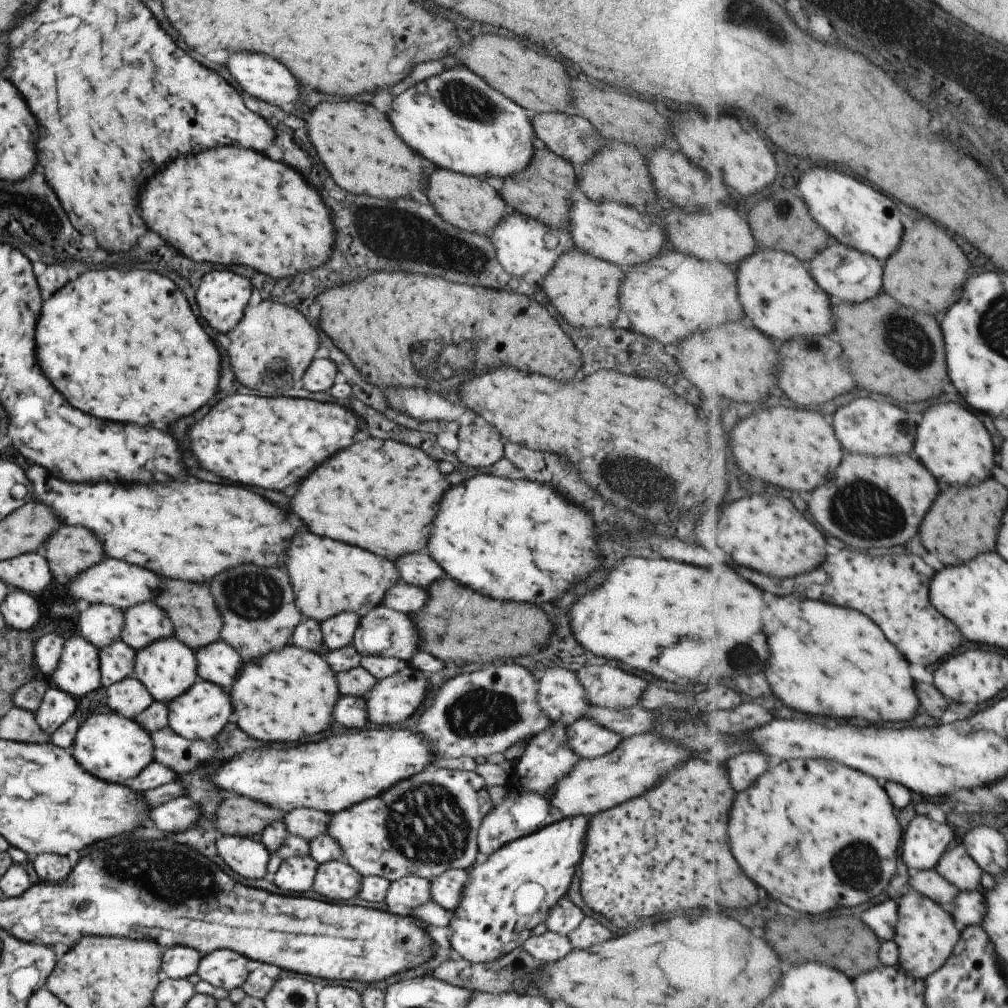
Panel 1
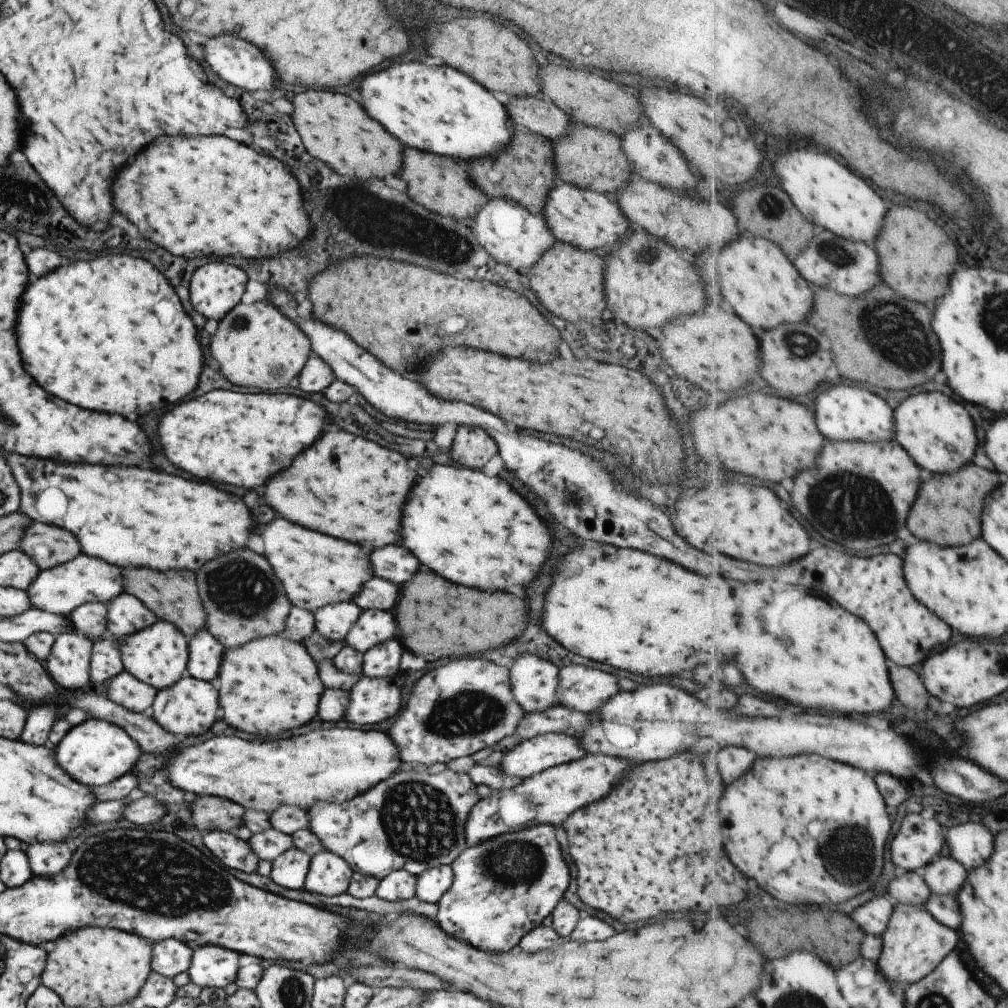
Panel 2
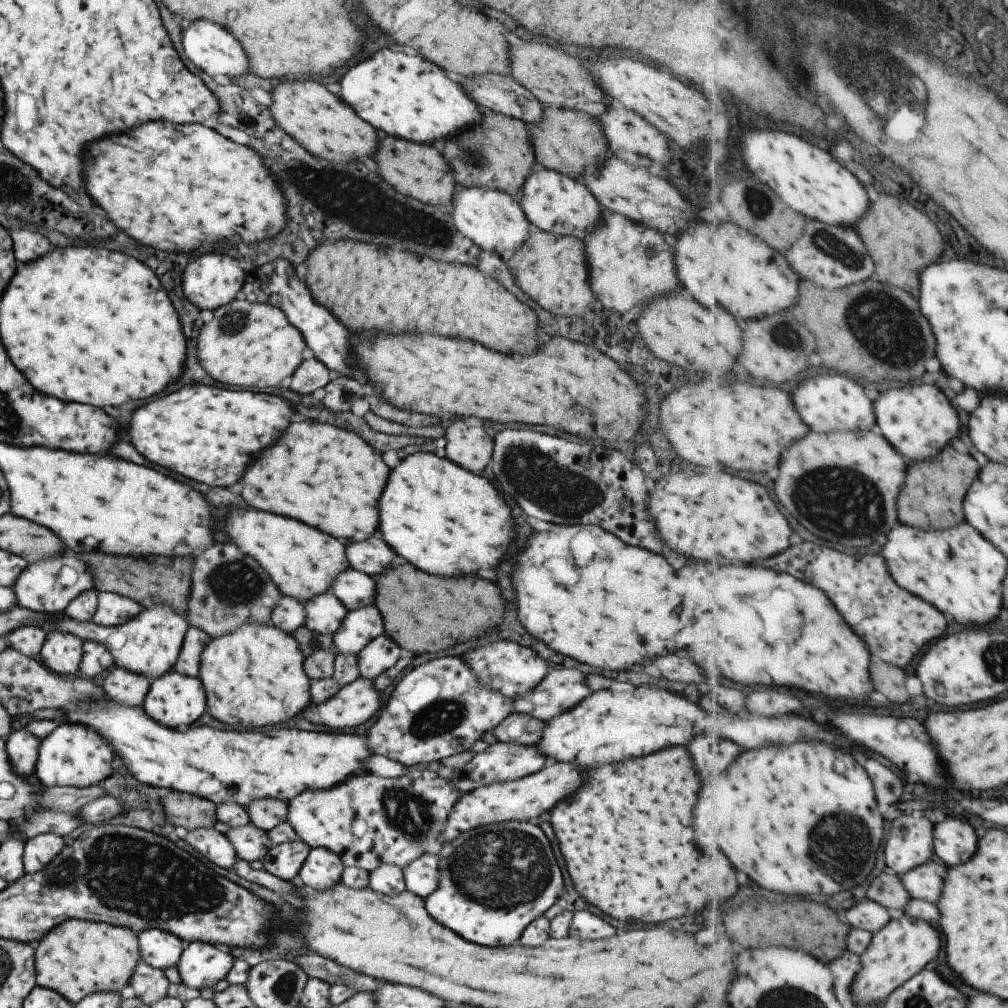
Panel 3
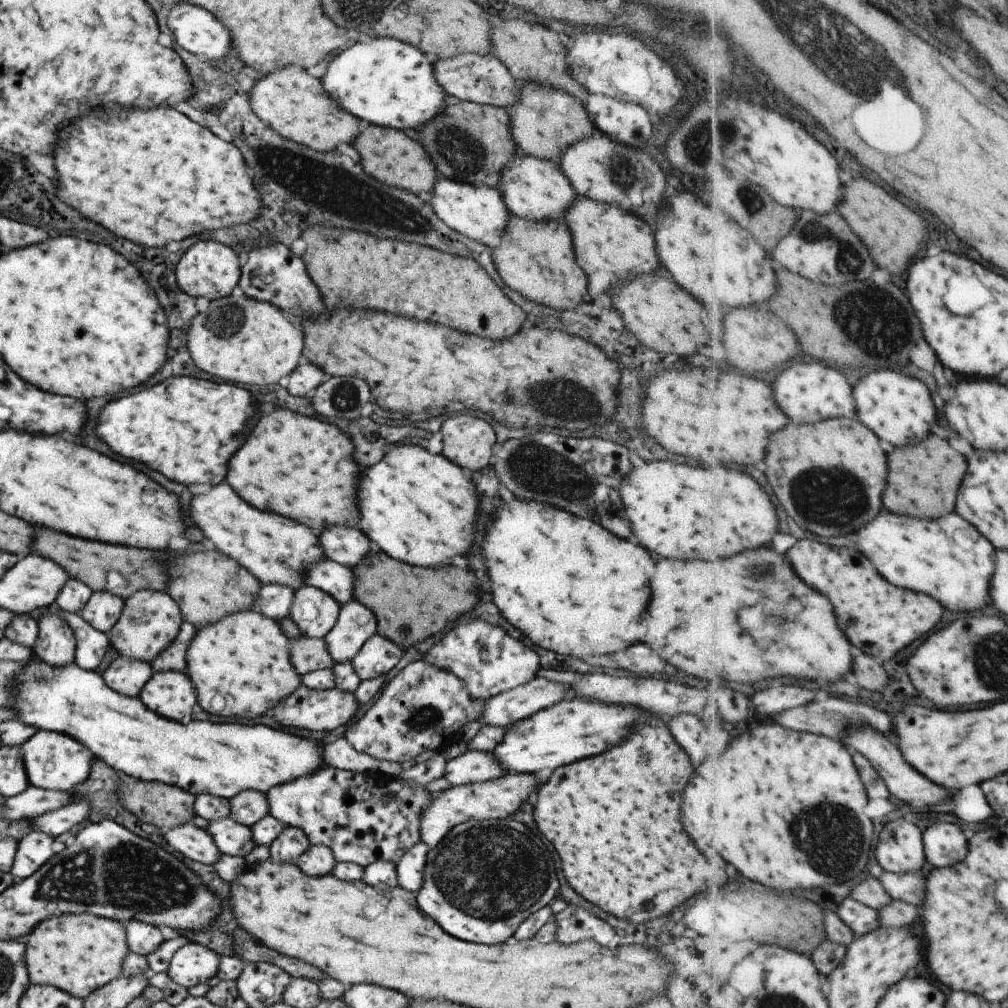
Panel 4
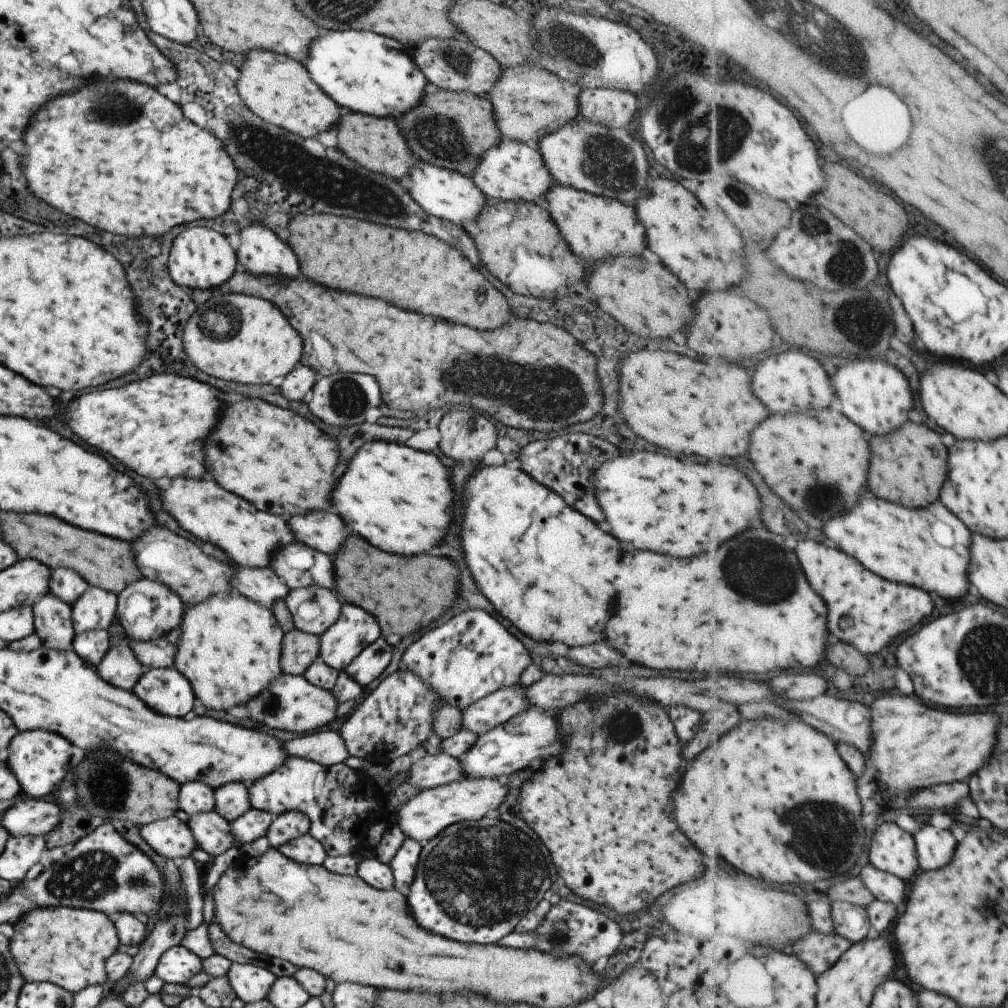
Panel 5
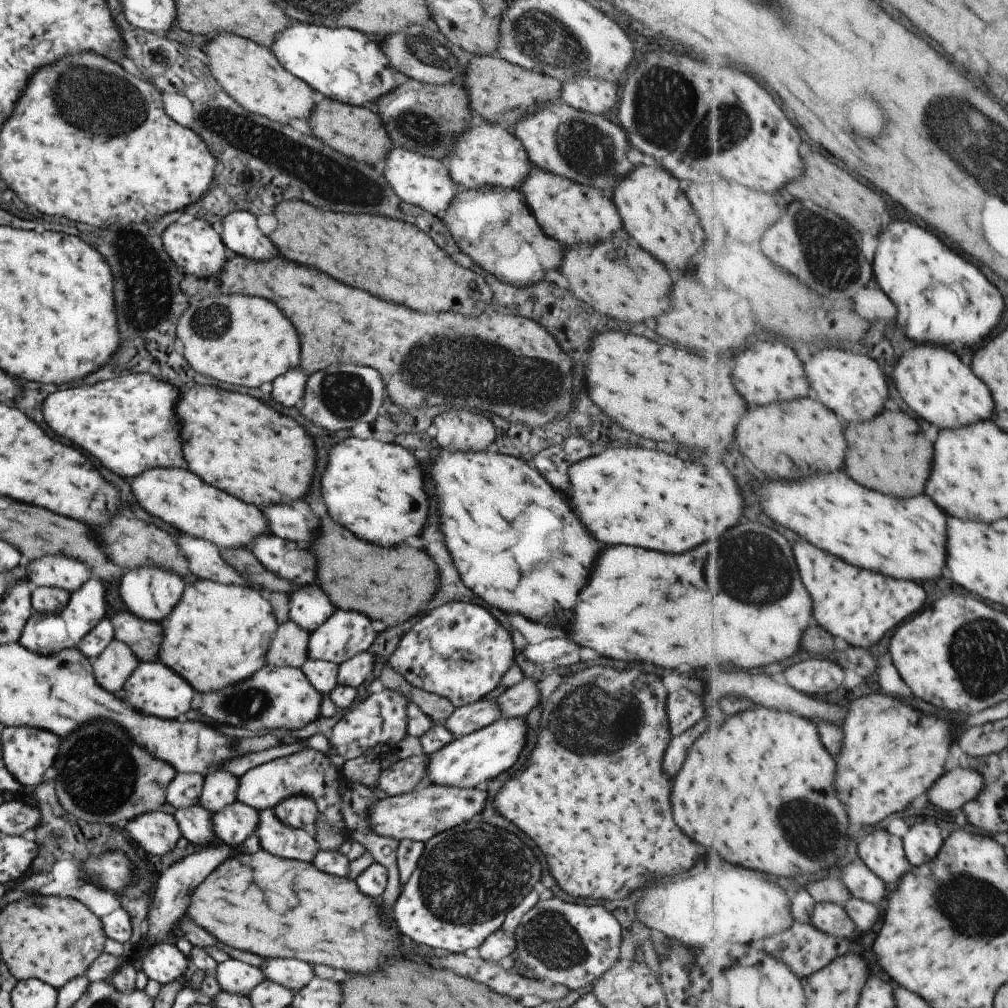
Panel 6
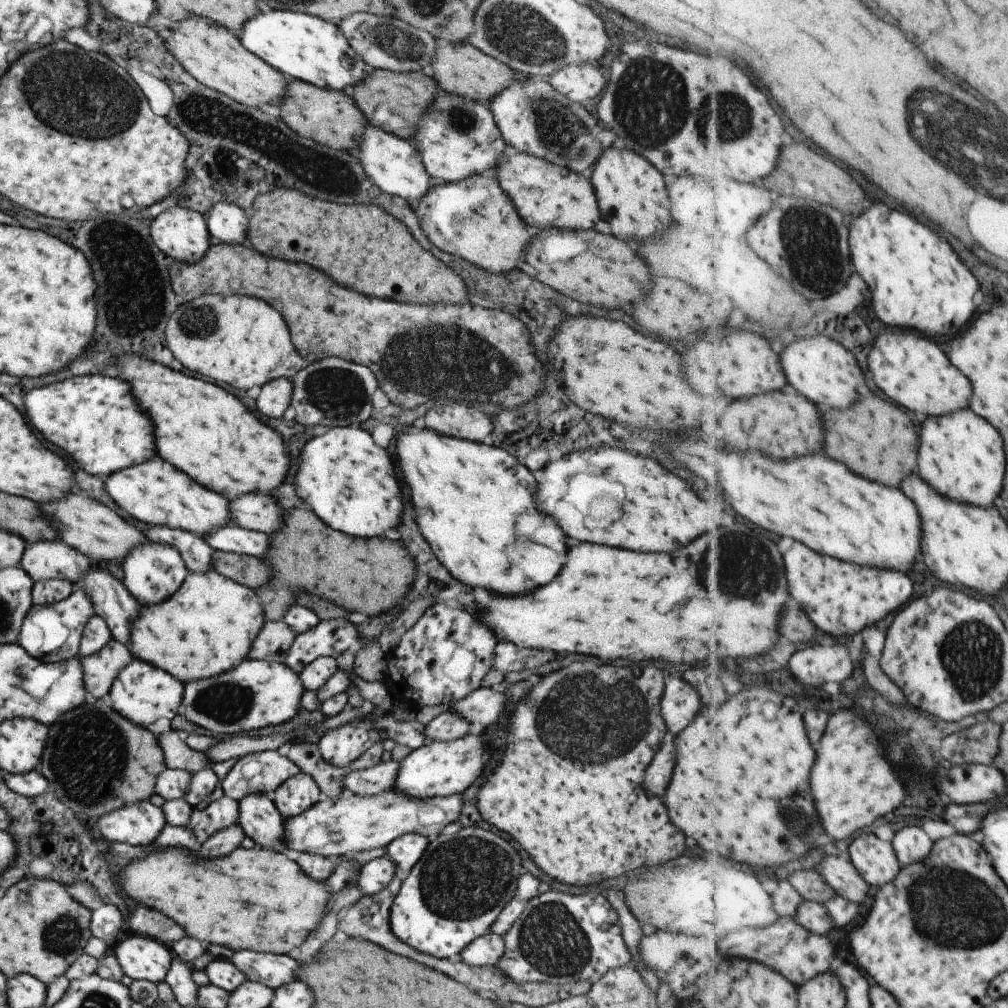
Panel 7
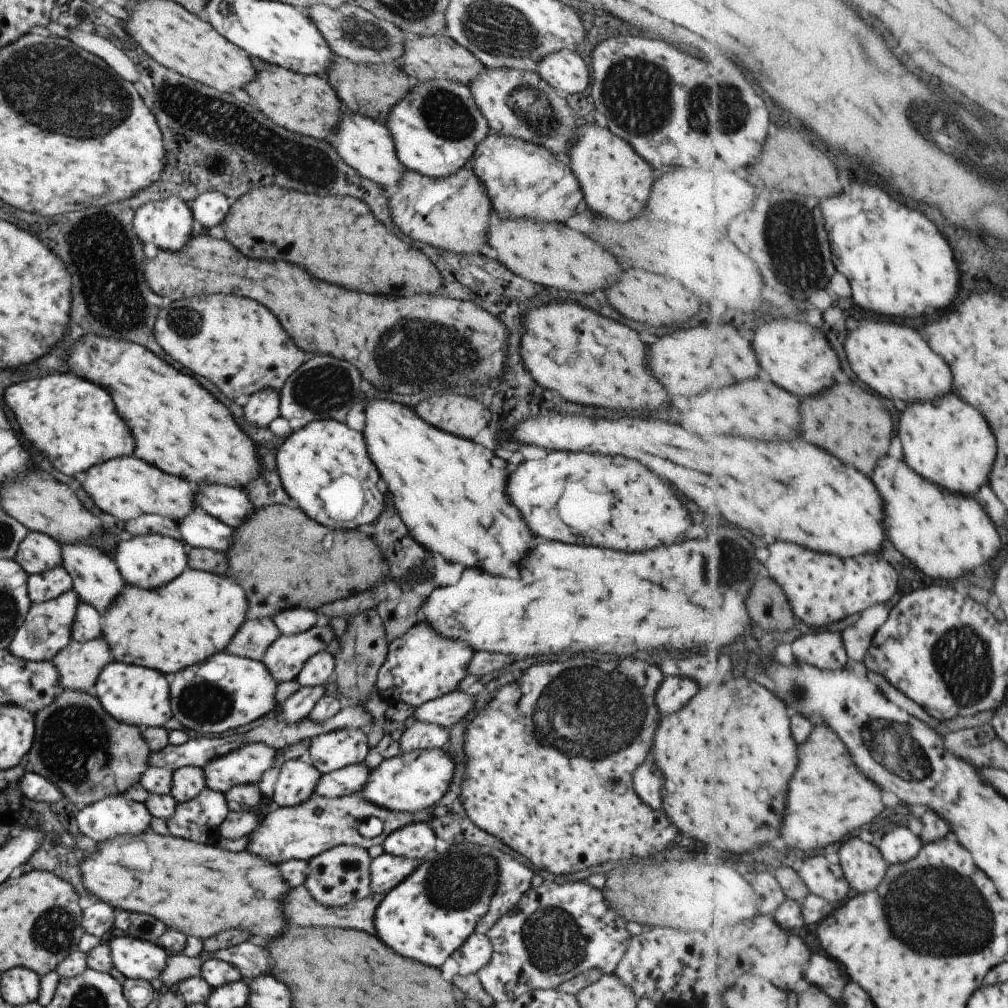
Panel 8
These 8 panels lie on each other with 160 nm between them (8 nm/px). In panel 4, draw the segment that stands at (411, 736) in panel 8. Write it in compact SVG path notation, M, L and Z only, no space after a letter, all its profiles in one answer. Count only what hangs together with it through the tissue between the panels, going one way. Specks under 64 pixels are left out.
M535 676L525 684L485 700L479 722L508 728L514 722L526 719L537 711L567 700L570 696L569 690L567 683L557 683Z

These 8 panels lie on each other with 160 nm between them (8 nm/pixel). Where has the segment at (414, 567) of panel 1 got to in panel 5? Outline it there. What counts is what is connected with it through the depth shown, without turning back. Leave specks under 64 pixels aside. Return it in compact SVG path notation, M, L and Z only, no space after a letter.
M311 512L289 520L294 540L331 558L340 550L347 536L353 534L345 532L345 525L337 514L331 512Z

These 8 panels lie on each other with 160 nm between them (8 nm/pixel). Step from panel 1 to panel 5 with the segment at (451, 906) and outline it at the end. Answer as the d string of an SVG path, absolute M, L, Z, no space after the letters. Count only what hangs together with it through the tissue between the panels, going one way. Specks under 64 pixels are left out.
M405 837L393 858L388 862L395 890L403 896L408 893L408 888L413 882L421 847L422 844L416 840Z

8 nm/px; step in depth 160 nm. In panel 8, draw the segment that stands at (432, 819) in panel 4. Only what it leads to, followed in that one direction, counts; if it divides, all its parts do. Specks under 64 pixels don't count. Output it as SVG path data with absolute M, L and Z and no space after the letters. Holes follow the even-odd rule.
M358 793L333 798L315 795L298 805L278 807L275 812L267 812L261 817L255 839L253 842L249 840L246 850L276 865L289 859L308 861L337 845L355 845L367 850L369 846L381 844L385 837L395 829L409 823L426 823L432 816L431 812L433 812L433 807L414 813L387 810L385 807L366 801ZM369 816L379 818L383 823L383 828L376 837L366 839L359 835L357 828Z

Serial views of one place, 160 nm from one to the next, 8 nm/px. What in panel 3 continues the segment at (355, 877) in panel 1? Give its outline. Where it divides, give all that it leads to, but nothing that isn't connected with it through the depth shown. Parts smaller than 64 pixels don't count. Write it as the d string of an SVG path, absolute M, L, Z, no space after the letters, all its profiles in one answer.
M309 849L297 876L297 883L309 890L327 890L340 882L343 870L341 859L330 850Z

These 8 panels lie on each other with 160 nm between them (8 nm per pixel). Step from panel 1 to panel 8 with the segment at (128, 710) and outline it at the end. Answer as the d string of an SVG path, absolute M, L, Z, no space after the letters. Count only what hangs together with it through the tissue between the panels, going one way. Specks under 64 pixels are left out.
M93 638L84 642L72 639L51 658L59 674L59 684L63 689L90 692L97 674L112 662L107 644L101 638Z

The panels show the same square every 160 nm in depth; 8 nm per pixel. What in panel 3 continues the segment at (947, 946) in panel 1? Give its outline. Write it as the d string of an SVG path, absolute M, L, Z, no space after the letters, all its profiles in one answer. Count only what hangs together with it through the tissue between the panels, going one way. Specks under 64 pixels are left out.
M907 914L891 919L887 926L876 932L868 951L861 955L864 969L860 970L856 982L852 985L854 997L858 1003L883 1005L900 986L927 969L925 966L939 956L941 948L943 948L941 934L929 922L917 920Z

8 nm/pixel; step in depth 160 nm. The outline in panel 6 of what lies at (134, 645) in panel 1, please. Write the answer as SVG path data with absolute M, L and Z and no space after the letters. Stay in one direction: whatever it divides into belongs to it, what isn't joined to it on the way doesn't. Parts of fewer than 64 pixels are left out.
M89 578L76 591L70 593L67 604L59 613L37 613L33 608L25 626L22 628L18 643L31 652L50 655L63 649L77 646L82 636L85 636L101 619L105 618L105 600L103 584L97 578Z

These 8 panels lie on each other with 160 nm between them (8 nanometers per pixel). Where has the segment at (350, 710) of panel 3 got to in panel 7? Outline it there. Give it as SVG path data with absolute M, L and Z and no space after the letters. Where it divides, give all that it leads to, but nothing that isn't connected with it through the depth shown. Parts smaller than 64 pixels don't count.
M247 658L216 677L185 683L177 712L209 732L235 735L235 732L259 730L263 726L281 724L295 718L303 693L299 675L287 665Z

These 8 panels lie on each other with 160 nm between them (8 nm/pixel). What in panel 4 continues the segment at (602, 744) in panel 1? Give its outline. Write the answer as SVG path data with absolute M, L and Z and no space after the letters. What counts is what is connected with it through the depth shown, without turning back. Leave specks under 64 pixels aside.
M468 750L446 762L443 777L452 787L490 781L505 774L506 768L490 752Z

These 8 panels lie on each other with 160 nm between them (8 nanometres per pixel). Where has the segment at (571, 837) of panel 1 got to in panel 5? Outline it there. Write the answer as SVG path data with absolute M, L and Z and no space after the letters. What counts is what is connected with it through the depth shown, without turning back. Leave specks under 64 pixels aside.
M495 818L461 821L444 828L422 844L413 882L405 895L415 922L449 940L497 945L551 884L545 858L533 844L527 834Z

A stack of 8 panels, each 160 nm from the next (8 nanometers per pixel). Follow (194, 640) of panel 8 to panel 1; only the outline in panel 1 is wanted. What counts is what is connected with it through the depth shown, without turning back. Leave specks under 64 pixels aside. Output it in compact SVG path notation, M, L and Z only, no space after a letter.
M287 644L278 651L267 653L251 663L242 662L235 682L226 689L233 710L237 712L235 723L245 734L261 742L297 742L307 736L323 732L333 721L333 707L341 696L336 674L329 668L323 656L313 651Z

